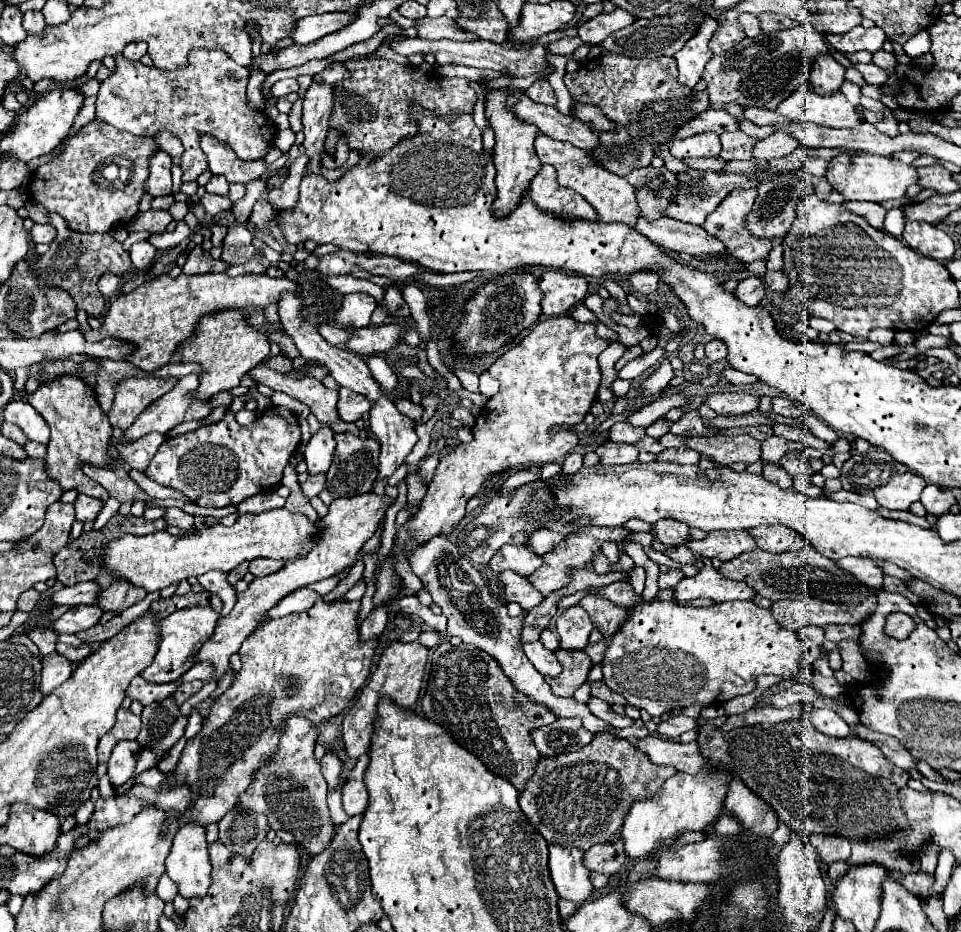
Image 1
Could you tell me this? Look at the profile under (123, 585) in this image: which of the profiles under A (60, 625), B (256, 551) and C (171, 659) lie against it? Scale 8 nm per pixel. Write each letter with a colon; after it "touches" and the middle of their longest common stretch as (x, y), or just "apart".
A: touches (100, 607)
B: touches (132, 582)
C: apart

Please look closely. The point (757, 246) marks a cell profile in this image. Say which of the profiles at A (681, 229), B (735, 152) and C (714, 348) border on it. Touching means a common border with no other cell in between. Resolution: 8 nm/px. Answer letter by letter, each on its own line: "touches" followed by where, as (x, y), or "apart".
A: touches (713, 236)
B: apart
C: apart

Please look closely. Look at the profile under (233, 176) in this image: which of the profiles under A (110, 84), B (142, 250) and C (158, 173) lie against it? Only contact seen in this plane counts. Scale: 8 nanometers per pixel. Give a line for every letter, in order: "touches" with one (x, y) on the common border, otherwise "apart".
A: touches (227, 144)
B: apart
C: apart

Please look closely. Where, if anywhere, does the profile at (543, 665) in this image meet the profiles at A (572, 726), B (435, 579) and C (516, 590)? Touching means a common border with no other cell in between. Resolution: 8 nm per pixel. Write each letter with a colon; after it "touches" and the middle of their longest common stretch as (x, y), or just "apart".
A: apart
B: touches (530, 662)
C: apart

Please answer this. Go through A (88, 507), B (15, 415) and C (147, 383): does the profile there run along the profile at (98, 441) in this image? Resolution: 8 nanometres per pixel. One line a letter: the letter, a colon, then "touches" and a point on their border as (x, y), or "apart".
A: touches (92, 496)
B: touches (41, 416)
C: touches (109, 421)

